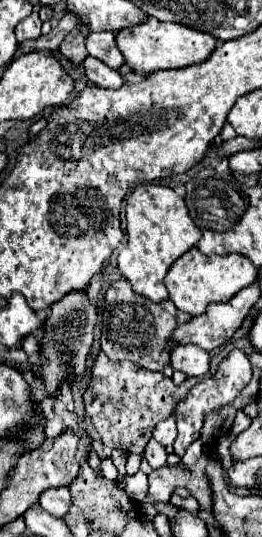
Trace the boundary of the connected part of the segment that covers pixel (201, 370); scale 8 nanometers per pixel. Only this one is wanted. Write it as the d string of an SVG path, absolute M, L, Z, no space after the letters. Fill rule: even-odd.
M186 344L172 350L170 366L178 372L182 372L186 378L204 376L210 366L210 354L204 352L200 346Z

